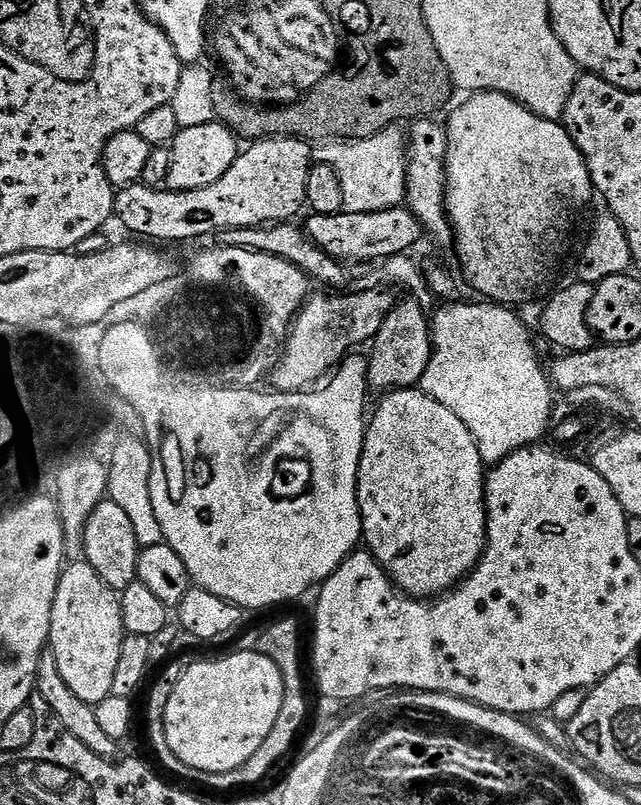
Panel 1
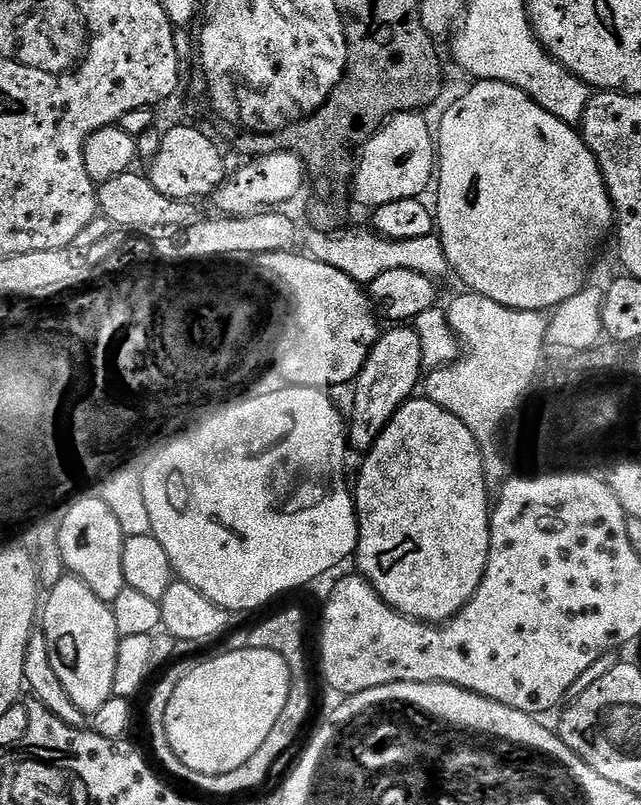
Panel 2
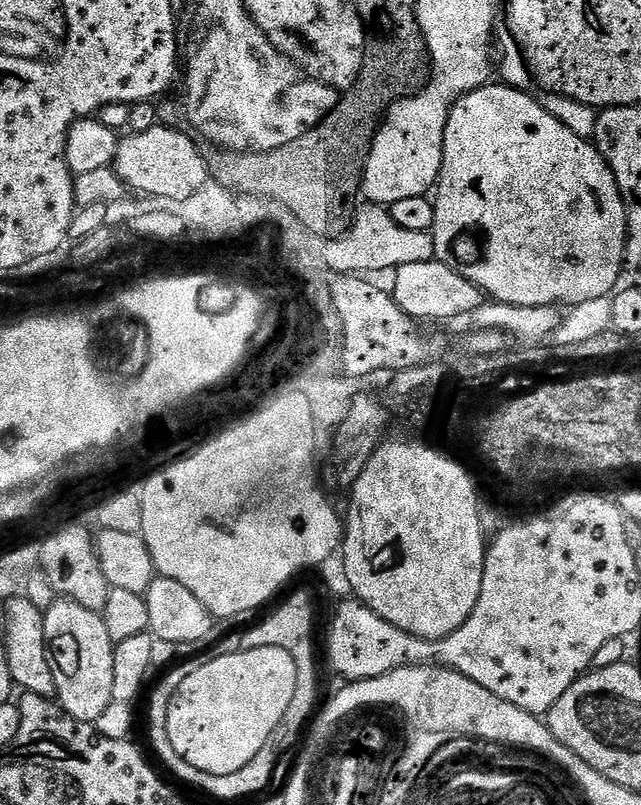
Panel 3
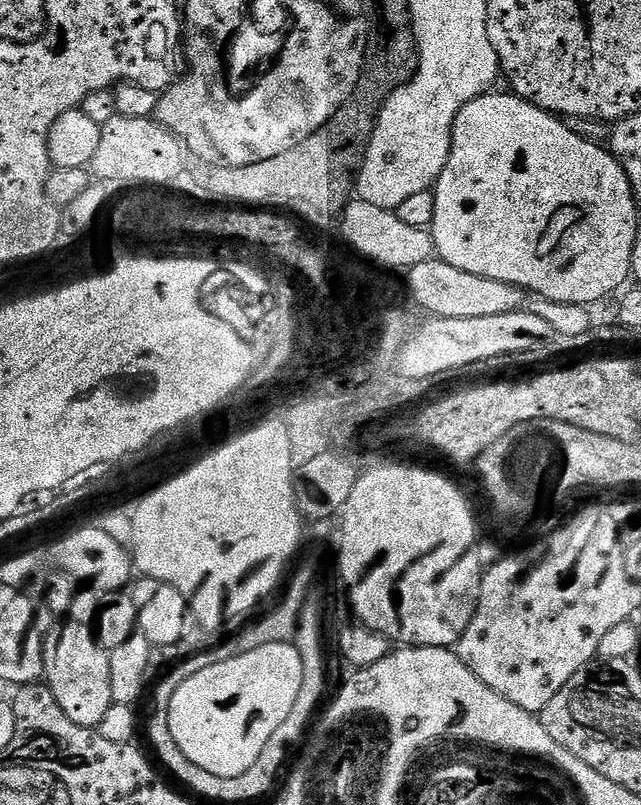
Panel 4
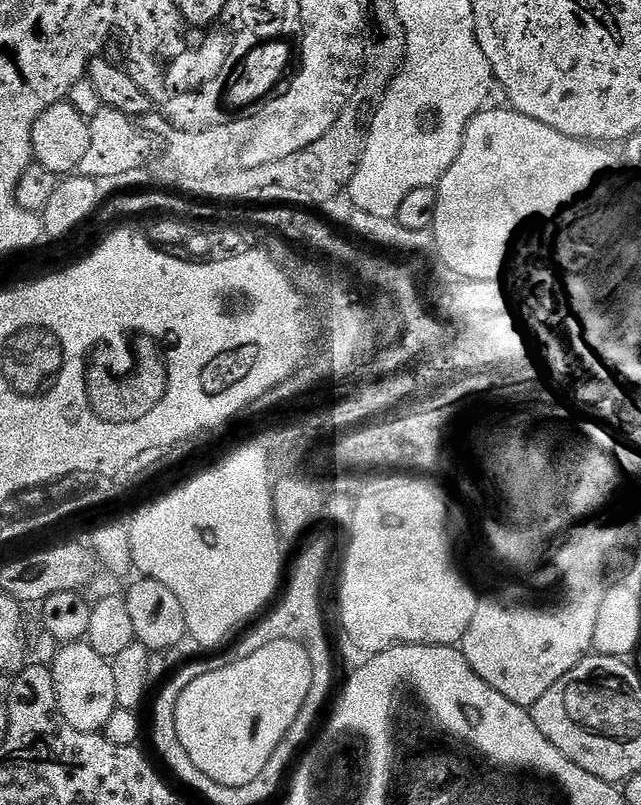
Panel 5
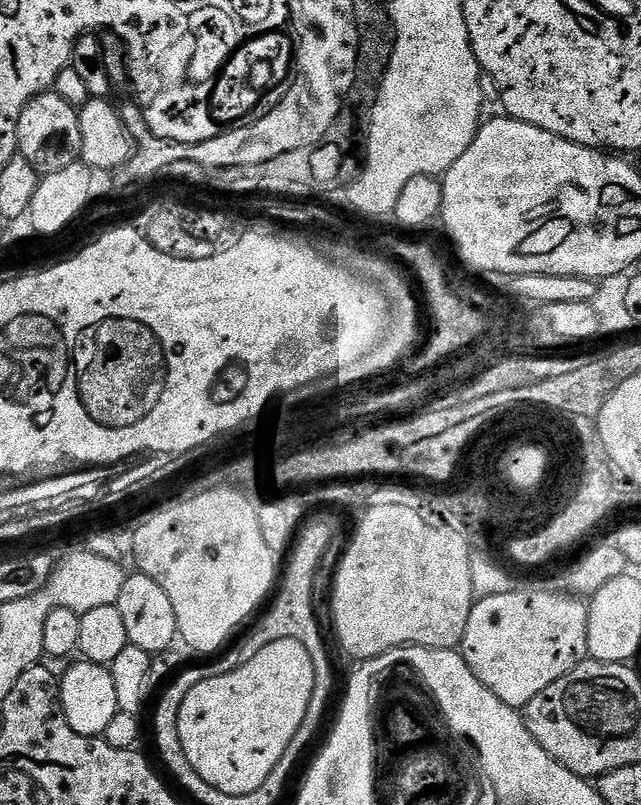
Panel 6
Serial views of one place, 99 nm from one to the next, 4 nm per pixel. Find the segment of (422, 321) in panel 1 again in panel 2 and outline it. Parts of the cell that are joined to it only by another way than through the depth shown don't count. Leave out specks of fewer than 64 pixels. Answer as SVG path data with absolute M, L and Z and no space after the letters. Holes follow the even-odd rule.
M392 326L381 331L376 345L370 350L359 376L354 381L352 392L352 416L347 417L348 442L353 453L367 454L378 442L382 430L394 418L394 414L408 400L413 399L412 392L421 387L423 364L422 343L416 329L412 326Z

